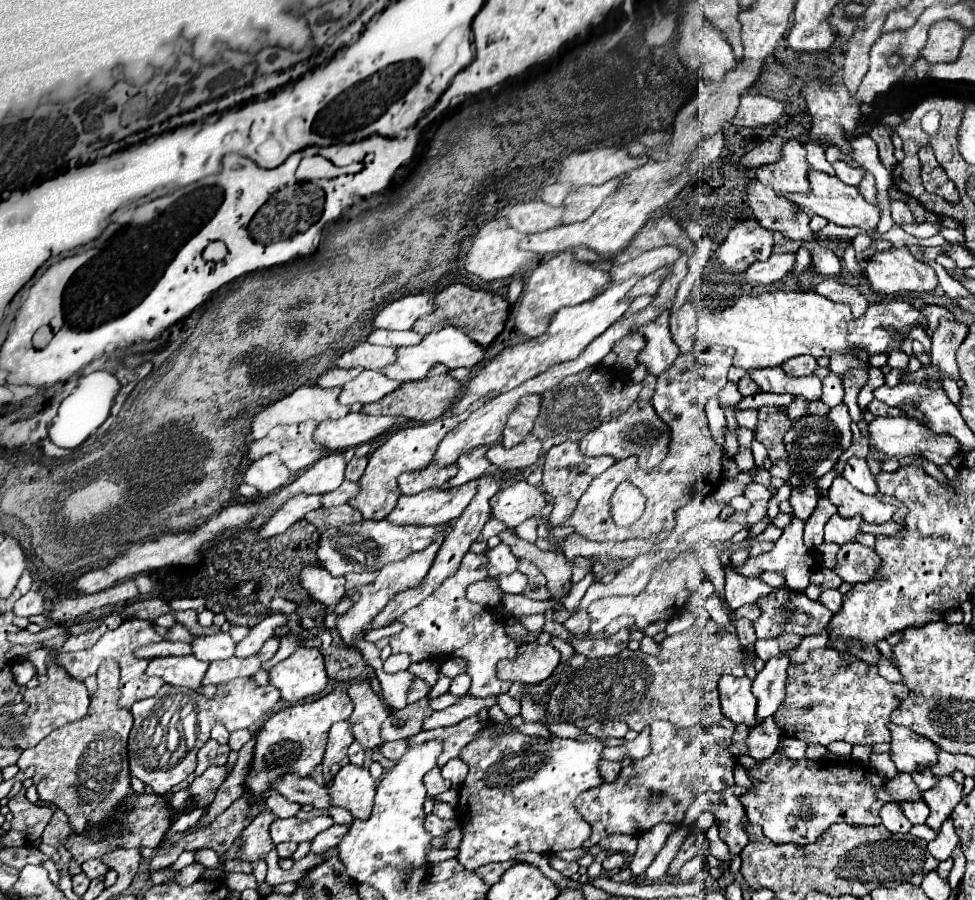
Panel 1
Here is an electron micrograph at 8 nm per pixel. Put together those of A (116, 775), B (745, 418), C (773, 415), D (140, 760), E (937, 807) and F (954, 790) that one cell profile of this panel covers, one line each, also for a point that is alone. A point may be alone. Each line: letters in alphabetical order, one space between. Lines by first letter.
A
B
C
D
E F

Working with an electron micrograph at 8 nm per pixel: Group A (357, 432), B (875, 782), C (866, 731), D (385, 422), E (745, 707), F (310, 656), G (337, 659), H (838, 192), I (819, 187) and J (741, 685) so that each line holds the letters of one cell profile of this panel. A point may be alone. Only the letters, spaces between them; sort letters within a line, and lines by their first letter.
A D
B
C
E J
F
G
H I

